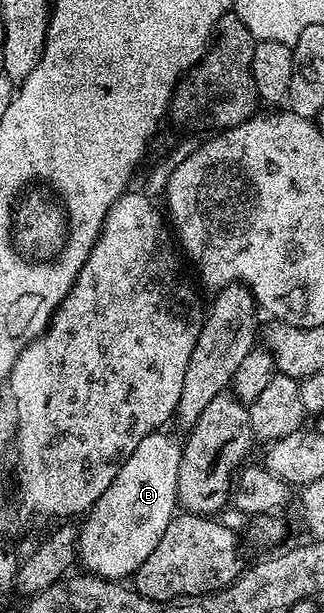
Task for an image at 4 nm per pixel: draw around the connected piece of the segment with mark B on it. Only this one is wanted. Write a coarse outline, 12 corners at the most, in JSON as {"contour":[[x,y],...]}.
{"contour":[[140,439],[78,529],[77,560],[129,578],[176,515],[182,445]]}

